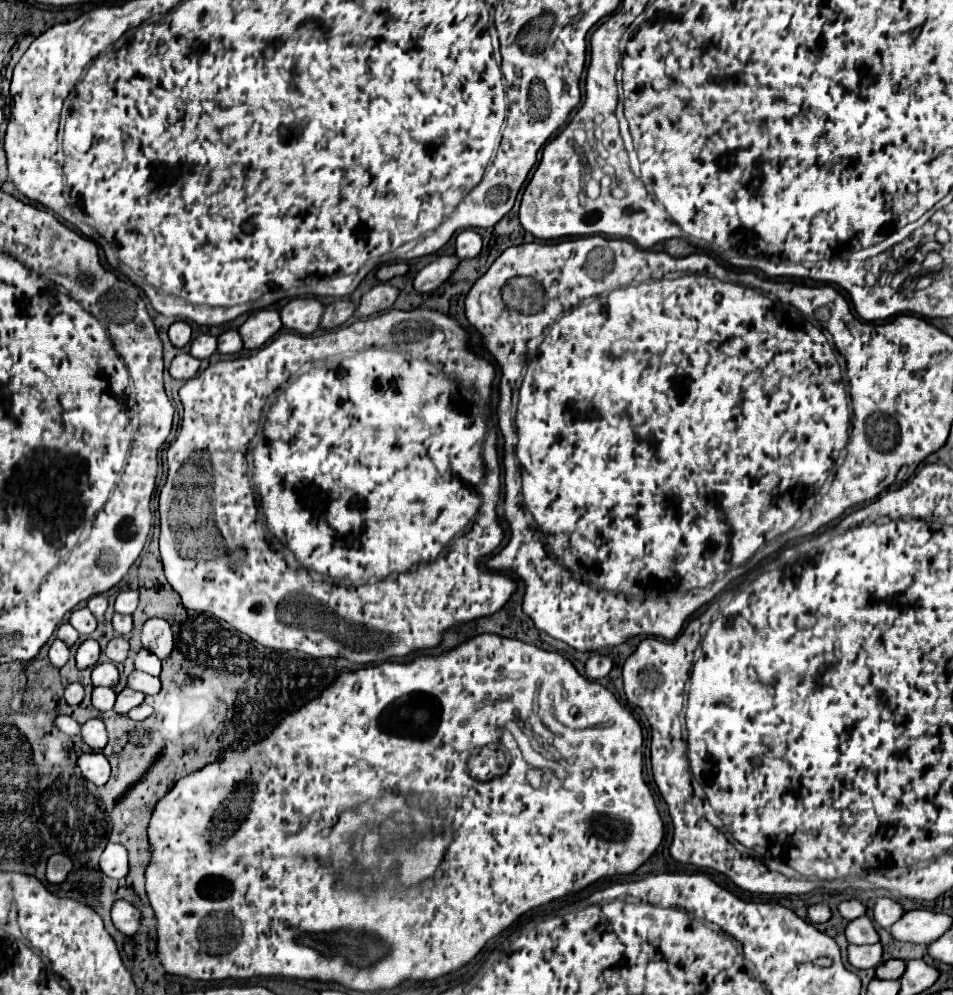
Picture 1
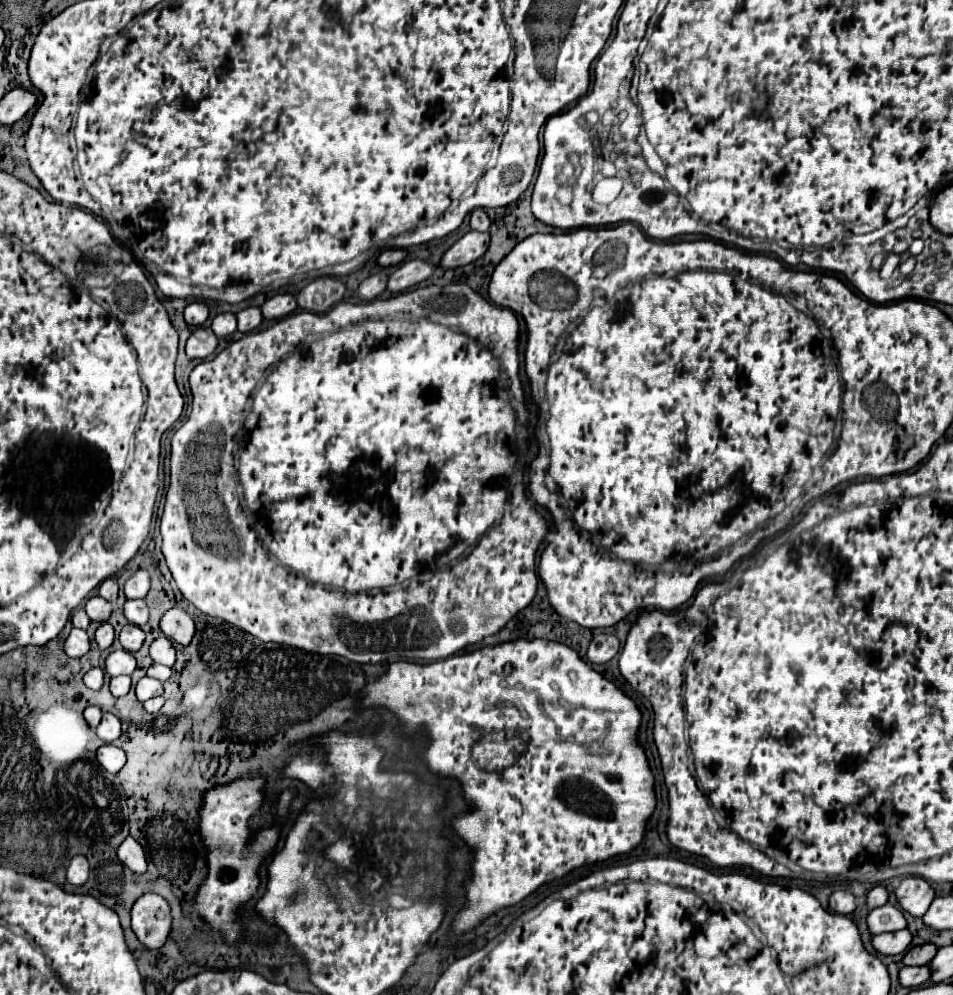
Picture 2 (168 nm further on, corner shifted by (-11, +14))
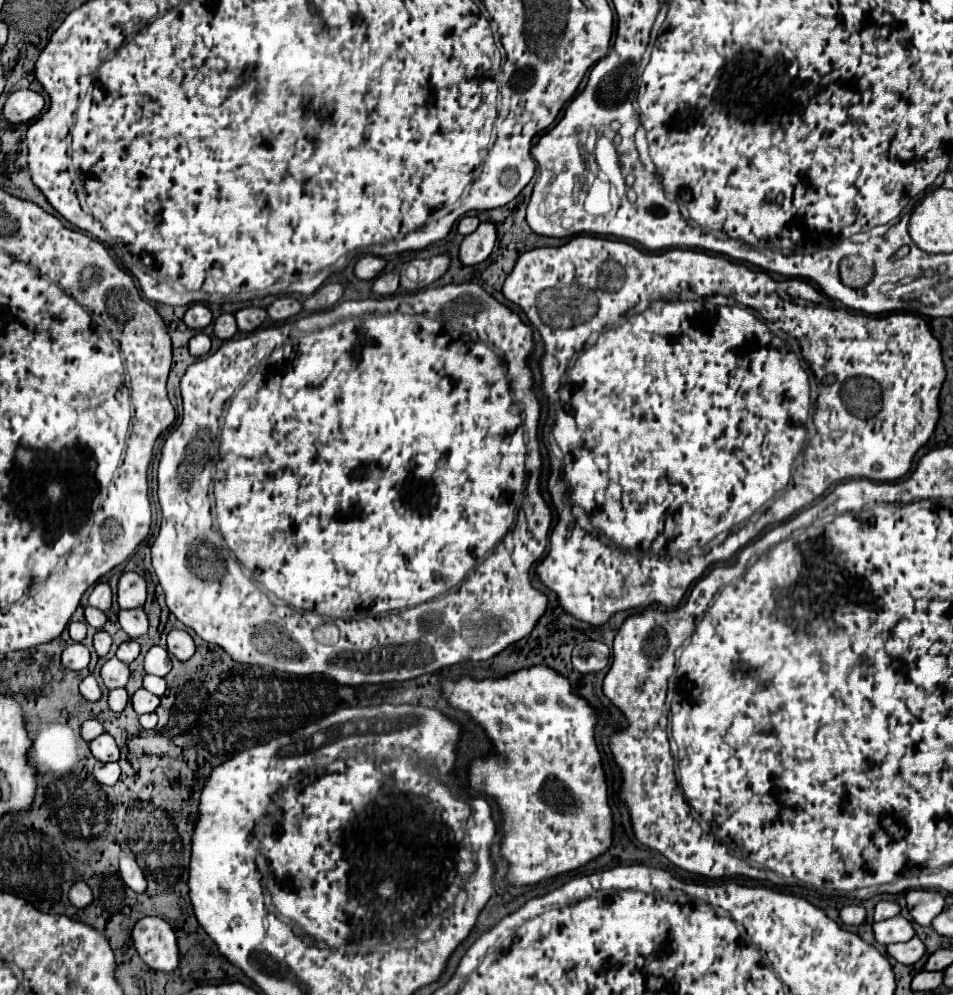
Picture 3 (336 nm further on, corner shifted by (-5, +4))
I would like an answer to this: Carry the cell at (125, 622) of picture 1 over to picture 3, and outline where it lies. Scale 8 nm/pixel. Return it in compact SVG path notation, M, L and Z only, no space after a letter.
M142 608L136 610L120 610L118 614L118 622L122 626L122 630L130 636L130 638L140 638L148 632L148 616Z

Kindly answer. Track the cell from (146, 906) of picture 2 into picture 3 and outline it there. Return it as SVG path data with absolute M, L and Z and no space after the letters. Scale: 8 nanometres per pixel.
M144 916L132 928L134 948L154 970L172 972L178 966L178 946L174 930L160 916Z

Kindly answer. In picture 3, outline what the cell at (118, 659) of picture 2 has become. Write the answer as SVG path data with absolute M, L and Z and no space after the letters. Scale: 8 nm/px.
M110 658L104 666L102 666L102 682L108 690L112 688L122 688L128 682L128 666L124 662L120 662L118 658Z

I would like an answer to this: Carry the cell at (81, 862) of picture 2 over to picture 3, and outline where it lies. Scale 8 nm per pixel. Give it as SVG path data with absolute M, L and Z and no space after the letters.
M78 880L78 882L70 888L68 898L70 898L70 902L72 902L76 908L86 908L86 906L92 902L92 892L90 892L90 888L88 888L86 882Z

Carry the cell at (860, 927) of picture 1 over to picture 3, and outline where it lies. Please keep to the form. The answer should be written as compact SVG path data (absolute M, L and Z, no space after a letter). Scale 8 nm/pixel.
M894 916L892 920L882 920L882 922L874 922L872 926L874 930L874 938L880 944L894 944L894 942L906 942L914 936L914 928L912 924L902 918L902 916Z

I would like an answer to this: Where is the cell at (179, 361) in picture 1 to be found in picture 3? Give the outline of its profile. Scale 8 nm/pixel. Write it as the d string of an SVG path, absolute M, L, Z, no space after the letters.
M196 334L190 344L188 344L188 352L194 356L194 358L200 358L200 356L206 356L210 352L210 338L206 334Z

